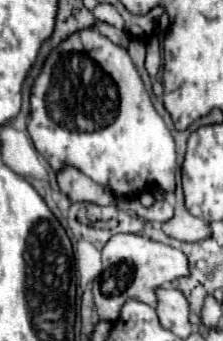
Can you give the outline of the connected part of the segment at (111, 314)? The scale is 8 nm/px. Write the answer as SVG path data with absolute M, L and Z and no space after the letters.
M133 233L113 235L109 243L103 247L101 255L103 255L103 271L93 285L99 319L115 321L127 299L137 299L151 307L157 307L155 291L159 287L165 287L179 277L189 277L189 259L185 257L185 253L181 253L171 245L141 235L133 235Z

